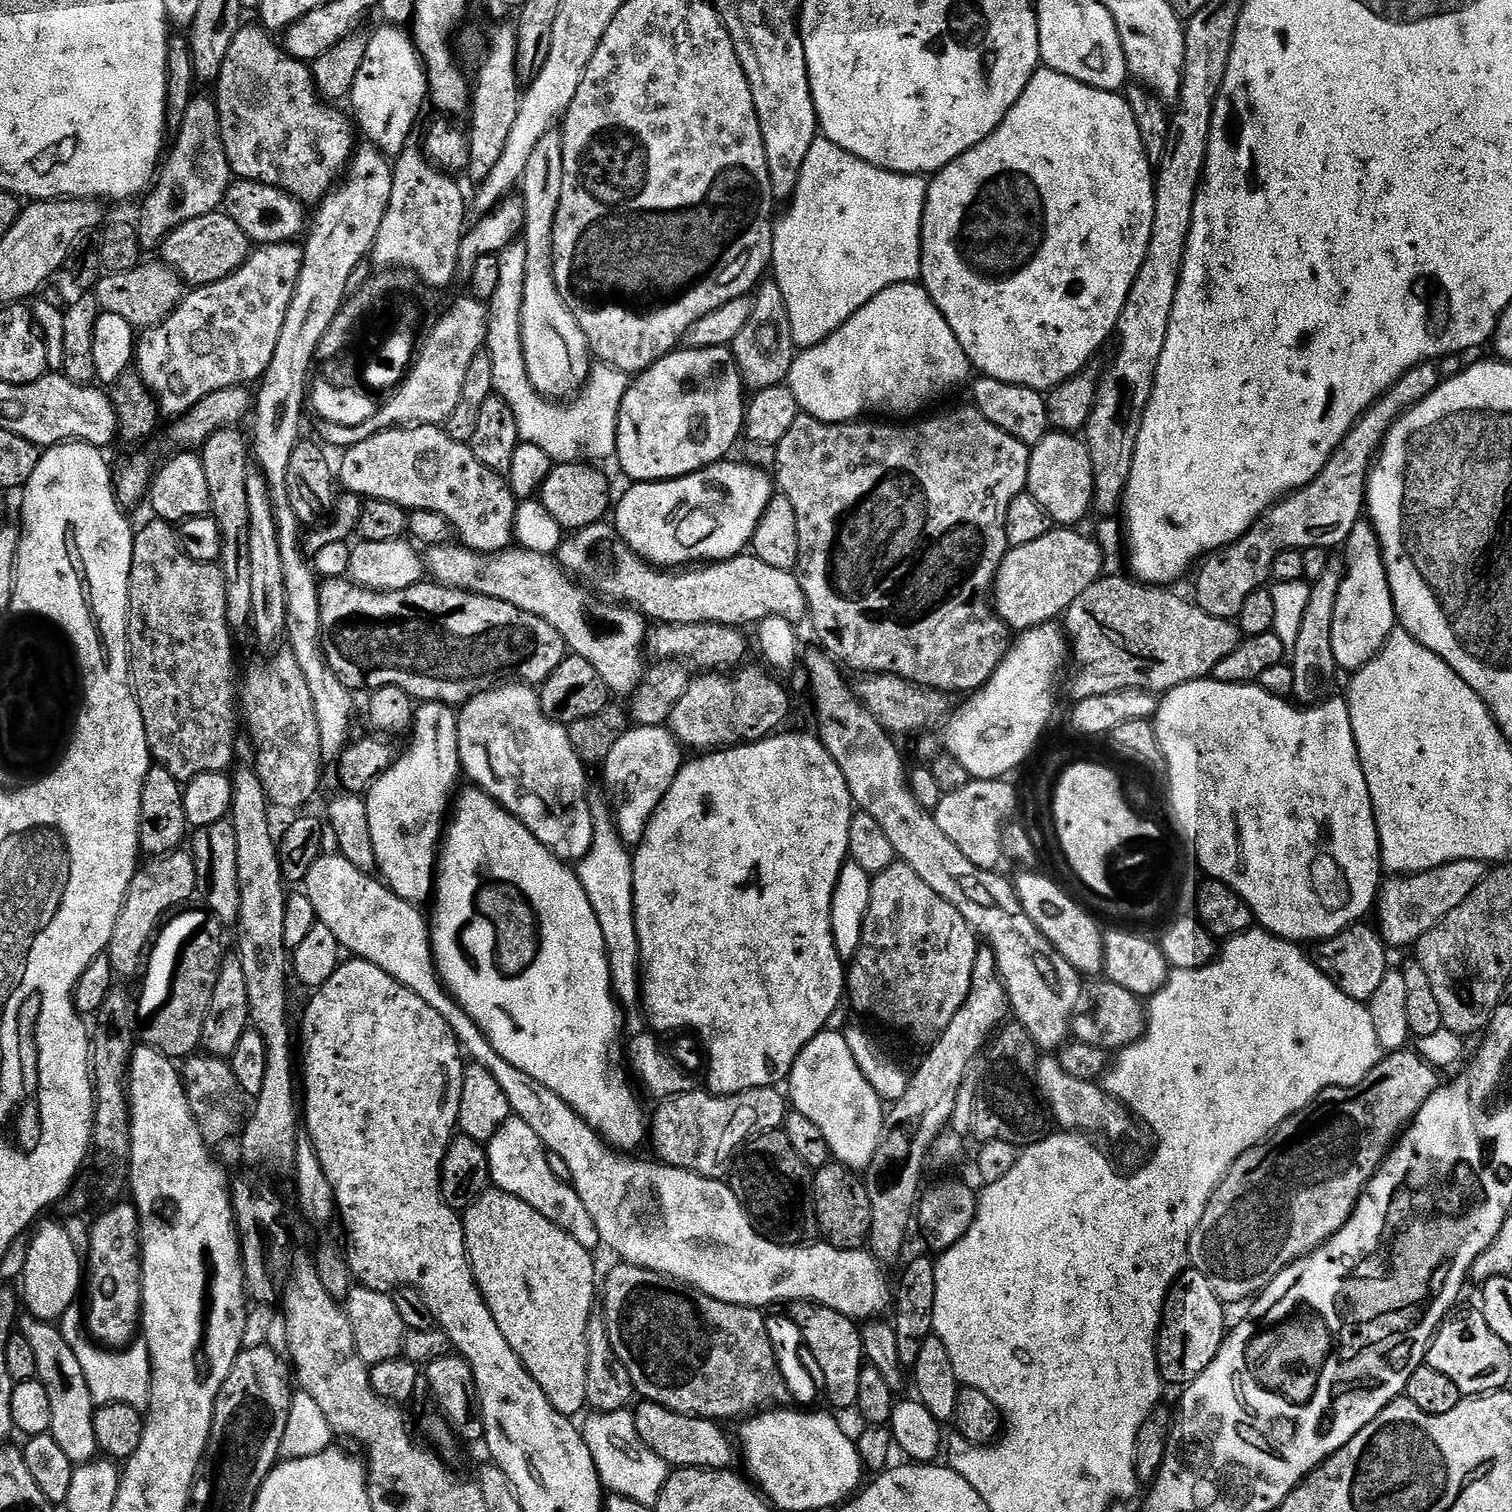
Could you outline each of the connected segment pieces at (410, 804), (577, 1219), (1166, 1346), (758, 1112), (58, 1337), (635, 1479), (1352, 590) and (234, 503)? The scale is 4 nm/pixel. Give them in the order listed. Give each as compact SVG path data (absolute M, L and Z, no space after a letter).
M452 706L417 707L410 725L412 745L409 746L408 753L401 760L400 757L393 759L391 766L372 783L364 800L379 879L388 885L390 891L398 894L398 898L417 906L423 905L423 900L433 899L440 846L446 831L446 817L457 791L456 779L461 779L462 776L457 715L457 709Z
M510 1118L500 1127L498 1134L494 1134L494 1138L487 1141L486 1147L488 1169L492 1172L491 1183L499 1191L522 1197L530 1206L534 1206L534 1210L538 1210L538 1214L545 1216L550 1223L558 1225L563 1232L571 1234L588 1253L596 1254L596 1251L601 1251L598 1226L594 1226L590 1210L586 1210L582 1198L571 1183L563 1179L560 1181L556 1177L551 1164L553 1161L544 1143L540 1141L538 1134L534 1134L534 1130L530 1130L530 1126L526 1126L526 1122L519 1118Z
M1181 1272L1164 1301L1164 1315L1160 1317L1156 1342L1156 1367L1160 1369L1160 1379L1165 1385L1193 1384L1202 1370L1214 1362L1226 1335L1224 1312L1225 1305L1220 1303L1212 1283L1201 1272Z
M755 1088L733 1096L693 1090L655 1106L656 1117L653 1120L651 1117L650 1132L656 1135L659 1159L673 1169L693 1172L711 1180L724 1180L729 1175L734 1157L745 1147L743 1144L752 1131L779 1129L790 1111L785 1093L783 1096L776 1088Z
M25 1315L18 1324L19 1335L24 1336L34 1349L38 1358L38 1381L46 1388L50 1398L51 1417L53 1418L51 1436L58 1446L62 1446L66 1458L70 1458L73 1466L91 1464L100 1452L100 1443L96 1437L97 1405L90 1394L90 1386L86 1382L86 1374L82 1374L82 1366L78 1366L78 1358L74 1350L66 1342L64 1333L55 1323L47 1319L36 1319Z
M631 1411L596 1412L582 1424L582 1435L592 1455L596 1473L600 1475L601 1485L611 1495L625 1496L649 1509L655 1506L670 1475L670 1465L646 1447L642 1438L638 1438L636 1417Z
M1379 547L1352 548L1348 552L1348 573L1336 592L1336 605L1330 611L1332 649L1337 665L1363 666L1380 651L1385 640L1397 627L1396 607L1388 585Z
M223 428L203 441L198 455L202 462L202 470L206 474L206 486L210 490L212 503L211 515L220 526L220 534L224 537L223 551L236 556L245 551L244 531L248 528L252 516L248 513L248 460L250 464L250 444L240 430Z

